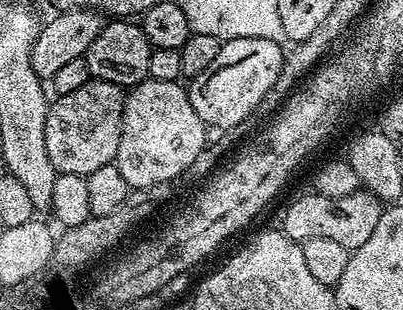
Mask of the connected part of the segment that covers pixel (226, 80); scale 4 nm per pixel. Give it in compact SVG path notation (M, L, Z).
M240 37L223 42L220 53L204 73L189 80L188 90L192 109L196 109L200 121L208 126L223 129L238 125L255 114L257 106L272 90L281 73L284 47L282 43L264 40L262 37Z

